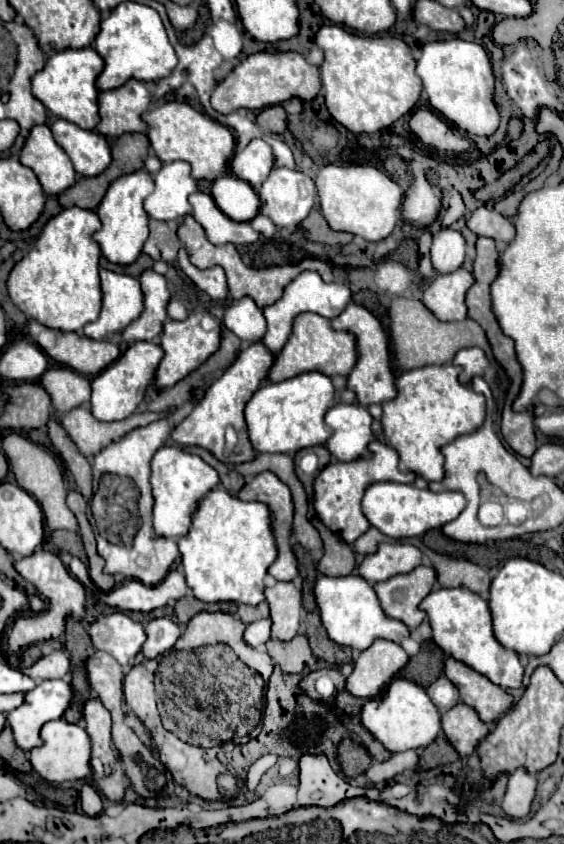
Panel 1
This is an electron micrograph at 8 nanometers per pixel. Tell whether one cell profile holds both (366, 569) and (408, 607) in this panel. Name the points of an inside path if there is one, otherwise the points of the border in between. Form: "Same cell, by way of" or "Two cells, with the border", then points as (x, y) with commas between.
Two cells, with the border (373, 586), (375, 583), (386, 581), (395, 575), (410, 573), (415, 567), (419, 567), (424, 562)

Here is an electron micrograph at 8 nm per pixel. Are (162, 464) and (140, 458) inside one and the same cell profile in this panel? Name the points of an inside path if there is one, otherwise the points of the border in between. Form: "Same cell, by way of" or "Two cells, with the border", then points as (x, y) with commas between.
Two cells, with the border (169, 442), (153, 455), (150, 466), (150, 482), (154, 497), (153, 529), (157, 535), (176, 538)

